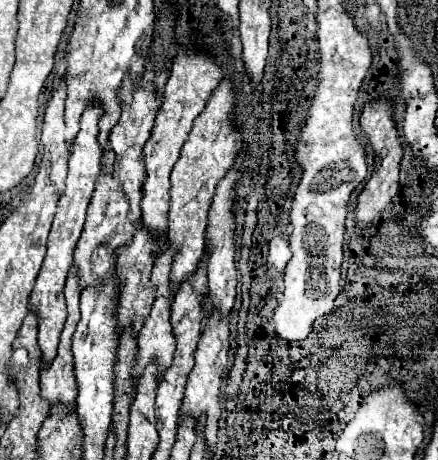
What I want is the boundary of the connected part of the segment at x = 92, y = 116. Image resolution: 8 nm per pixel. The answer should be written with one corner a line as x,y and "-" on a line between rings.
94,102
88,104
82,120
80,120
80,132
74,138
72,144
72,154
70,154
70,172
68,172
68,180
66,180
66,192
62,194
60,202
58,202
58,212
54,216
54,224
50,230
50,238
48,238
48,252
42,264
42,270
36,278
36,286
32,290
30,296
30,308
38,314
38,344
44,352
44,362
50,362
52,356
56,356
56,346
60,342
60,334
66,322
66,300
64,300
64,284
66,284
66,276
68,276
68,268
72,266
72,258
74,258
74,248
76,242
82,234
84,228
84,220
86,220
86,210
88,204
92,200
92,192
94,192
94,182
100,174
100,158
102,158
102,146
98,144
98,122
104,114
104,108

